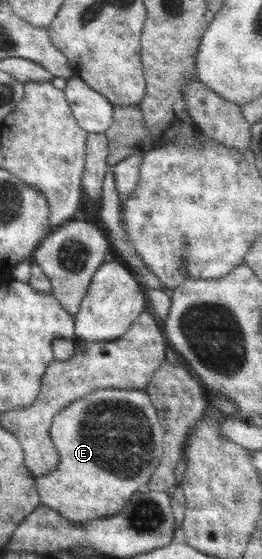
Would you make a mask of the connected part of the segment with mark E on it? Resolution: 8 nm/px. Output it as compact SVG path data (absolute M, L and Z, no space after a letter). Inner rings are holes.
M98 389L73 400L53 417L49 434L60 461L53 472L35 477L36 489L42 504L56 510L72 523L81 524L91 519L114 516L134 492L148 490L150 476L164 457L164 430L145 390Z

